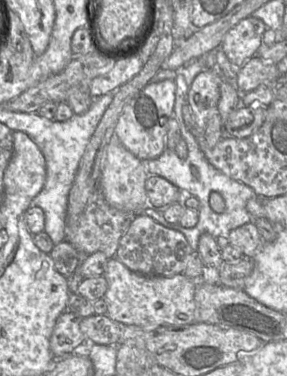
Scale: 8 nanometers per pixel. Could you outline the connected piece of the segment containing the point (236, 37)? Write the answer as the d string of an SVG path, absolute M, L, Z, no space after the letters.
M249 16L226 33L221 48L236 68L258 54L263 46L263 34L266 29L267 26L262 20Z

